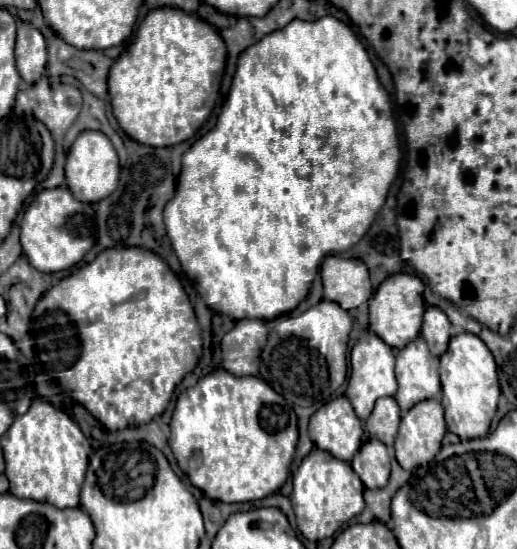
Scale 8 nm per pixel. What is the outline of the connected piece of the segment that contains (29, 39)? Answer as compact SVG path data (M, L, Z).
M30 23L18 25L16 35L16 67L26 83L36 83L46 69L46 43L42 33Z

